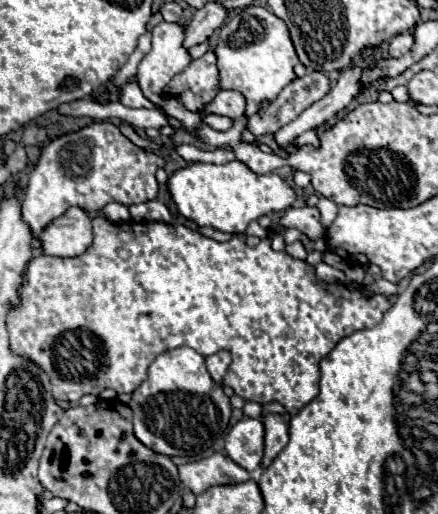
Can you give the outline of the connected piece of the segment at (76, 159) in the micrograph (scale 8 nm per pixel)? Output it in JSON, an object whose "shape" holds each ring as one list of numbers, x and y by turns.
{"shape":[[91,124,75,134,61,136,43,148,23,198,23,222,31,228,33,238,39,240,39,232,43,232,51,220,63,216,67,208,77,206,89,212,101,210,111,200,125,206,157,200,159,186,155,172,163,166,165,160,161,156,137,148,115,124]]}

